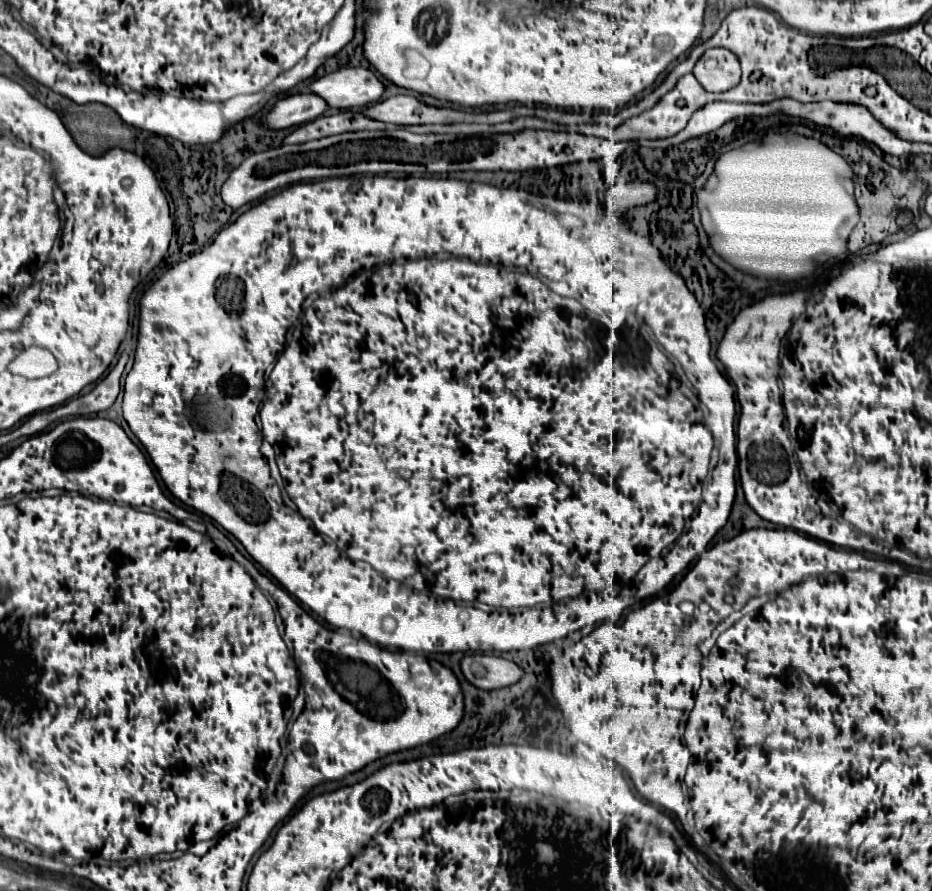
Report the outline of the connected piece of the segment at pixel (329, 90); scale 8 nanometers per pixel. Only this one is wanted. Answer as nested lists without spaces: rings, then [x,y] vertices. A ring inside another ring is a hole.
[[[340,68],[312,82],[310,90],[322,96],[330,108],[362,108],[382,98],[386,86],[370,68]]]

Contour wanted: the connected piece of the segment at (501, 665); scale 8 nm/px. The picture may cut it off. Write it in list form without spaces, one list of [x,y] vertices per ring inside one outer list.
[[[466,654],[462,660],[462,672],[468,682],[484,690],[510,686],[524,676],[518,664],[487,654]]]

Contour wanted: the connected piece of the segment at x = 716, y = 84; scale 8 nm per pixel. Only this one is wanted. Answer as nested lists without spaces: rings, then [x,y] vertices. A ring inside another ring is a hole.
[[[708,48],[694,66],[696,80],[708,92],[724,92],[740,82],[740,62],[726,48]]]

